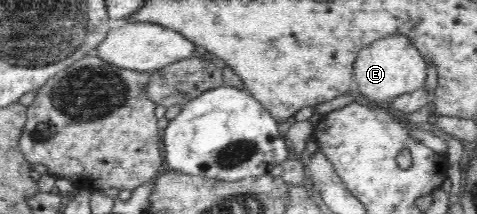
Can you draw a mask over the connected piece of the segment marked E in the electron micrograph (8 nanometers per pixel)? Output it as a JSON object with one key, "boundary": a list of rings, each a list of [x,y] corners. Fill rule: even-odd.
{"boundary":[[[388,33],[378,37],[368,48],[358,53],[353,64],[353,78],[355,78],[354,94],[360,101],[376,103],[378,106],[389,106],[392,98],[410,93],[424,87],[426,80],[426,58],[415,47],[408,36],[403,33]]]}

